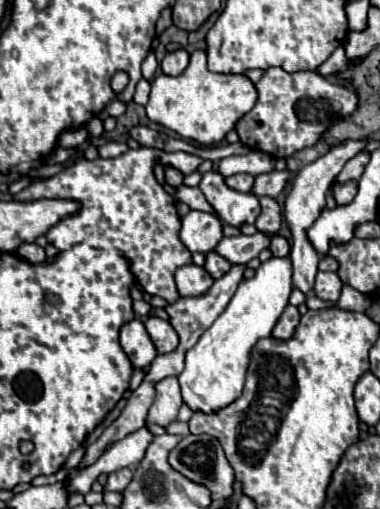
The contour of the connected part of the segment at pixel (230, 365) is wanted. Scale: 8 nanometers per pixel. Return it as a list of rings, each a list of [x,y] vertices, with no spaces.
[[[269,258],[257,268],[251,280],[243,280],[239,284],[225,312],[211,324],[211,328],[203,332],[203,336],[185,356],[185,370],[179,374],[179,384],[183,400],[193,410],[215,412],[239,398],[247,374],[251,346],[255,346],[259,338],[271,336],[279,314],[289,304],[291,290],[293,282],[289,258]]]

